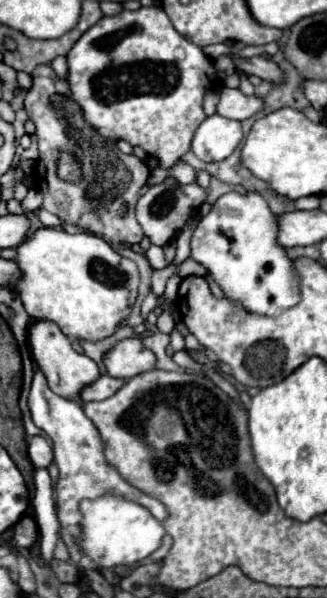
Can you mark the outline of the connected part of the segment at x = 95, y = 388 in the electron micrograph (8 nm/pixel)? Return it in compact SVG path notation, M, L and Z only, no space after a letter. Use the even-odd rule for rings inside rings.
M102 374L98 380L94 380L92 384L88 384L88 386L82 388L80 400L82 400L82 402L90 402L90 400L106 400L106 398L110 398L122 384L124 384L124 380L110 378L110 376L106 376L106 374Z

